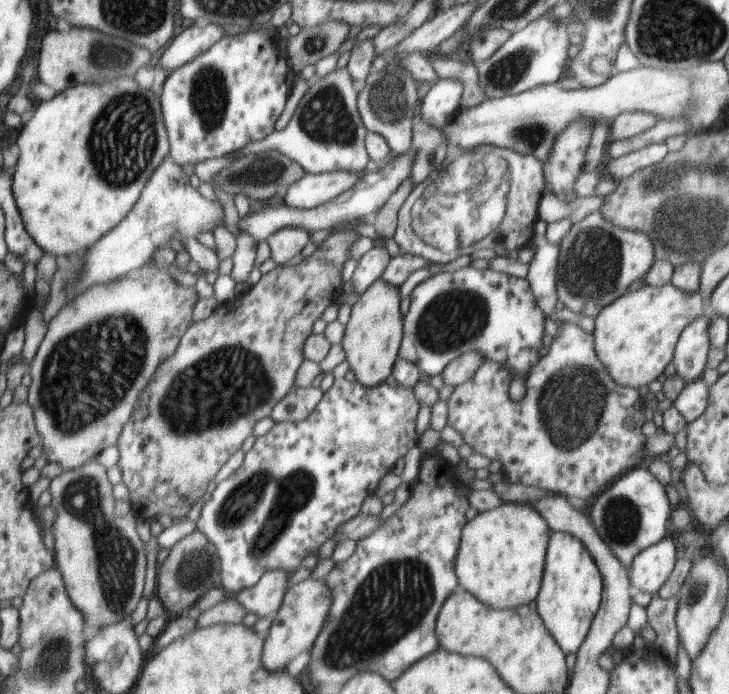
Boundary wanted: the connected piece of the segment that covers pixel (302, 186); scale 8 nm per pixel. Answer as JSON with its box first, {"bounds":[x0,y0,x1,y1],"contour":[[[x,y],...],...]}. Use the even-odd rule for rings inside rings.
{"bounds":[282,171,360,209],"contour":[[[340,171],[322,174],[305,173],[286,189],[282,195],[282,202],[292,209],[318,207],[319,204],[327,203],[351,189],[360,176],[359,173]]]}

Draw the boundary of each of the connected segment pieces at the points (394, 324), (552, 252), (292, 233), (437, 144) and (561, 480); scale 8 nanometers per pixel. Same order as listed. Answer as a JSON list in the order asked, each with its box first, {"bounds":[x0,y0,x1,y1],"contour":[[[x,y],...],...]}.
[{"bounds":[341,278,401,388],"contour":[[[380,278],[357,296],[352,304],[349,321],[344,326],[341,342],[344,360],[355,375],[355,381],[364,388],[374,388],[392,374],[391,366],[397,356],[401,337],[401,316],[399,316],[399,296],[395,287],[384,284]]]},{"bounds":[525,232,561,317],"contour":[[[537,232],[533,237],[534,255],[528,266],[528,274],[525,278],[535,296],[536,303],[547,317],[551,316],[558,301],[556,296],[556,271],[558,255],[560,254],[561,240],[551,243],[543,236],[537,238]]]},{"bounds":[267,227,309,265],"contour":[[[286,227],[275,232],[267,240],[271,248],[271,260],[275,265],[283,265],[301,253],[309,238],[309,234],[298,227]]]},{"bounds":[410,115,446,187],"contour":[[[418,115],[412,119],[412,144],[416,150],[410,178],[413,187],[423,182],[442,166],[446,154],[446,141],[441,129],[424,124]]]},{"bounds":[446,323,646,509],"contour":[[[575,323],[555,324],[558,334],[547,354],[530,369],[526,377],[526,396],[522,400],[510,398],[510,374],[504,367],[483,360],[475,375],[451,392],[446,402],[446,424],[463,437],[463,443],[471,447],[474,454],[487,457],[489,461],[497,460],[507,482],[560,495],[583,509],[593,494],[643,458],[645,436],[641,434],[641,424],[645,424],[643,416],[646,413],[643,408],[633,408],[635,398],[641,395],[637,390],[610,380],[609,373],[595,357],[592,334],[587,334]]]}]

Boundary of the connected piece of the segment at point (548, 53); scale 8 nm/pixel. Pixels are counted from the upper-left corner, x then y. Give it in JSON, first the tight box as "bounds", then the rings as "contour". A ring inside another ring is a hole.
{"bounds":[476,13,569,99],"contour":[[[551,13],[543,14],[522,30],[511,32],[504,44],[501,44],[489,58],[476,65],[478,86],[485,99],[515,95],[544,83],[557,82],[561,70],[565,72],[569,64],[567,61],[569,42],[565,32],[567,25],[557,26],[556,19],[558,18]]]}

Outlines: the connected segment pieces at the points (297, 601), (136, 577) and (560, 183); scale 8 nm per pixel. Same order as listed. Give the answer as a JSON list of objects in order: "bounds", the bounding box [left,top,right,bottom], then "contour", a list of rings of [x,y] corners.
[{"bounds":[263,577,330,672],"contour":[[[308,577],[291,586],[283,596],[281,605],[273,616],[271,628],[263,649],[263,666],[271,672],[283,670],[292,658],[310,650],[313,641],[325,626],[330,611],[330,593],[324,580]]]},{"bounds":[50,461,147,631],"contour":[[[91,461],[73,471],[65,471],[50,484],[51,505],[56,513],[52,526],[55,541],[54,557],[57,568],[66,582],[71,601],[87,616],[87,626],[94,631],[119,624],[137,610],[147,578],[147,552],[137,532],[137,520],[133,511],[124,518],[115,516],[113,484],[108,478],[108,469]]]},{"bounds":[542,121,595,201],"contour":[[[580,121],[579,123],[572,123],[566,130],[560,133],[560,136],[553,144],[550,156],[547,158],[547,161],[542,164],[544,193],[551,193],[565,201],[571,201],[575,198],[572,187],[574,181],[578,178],[579,174],[581,174],[583,159],[591,134],[590,128],[594,125],[595,123],[589,125],[584,121]]]}]

